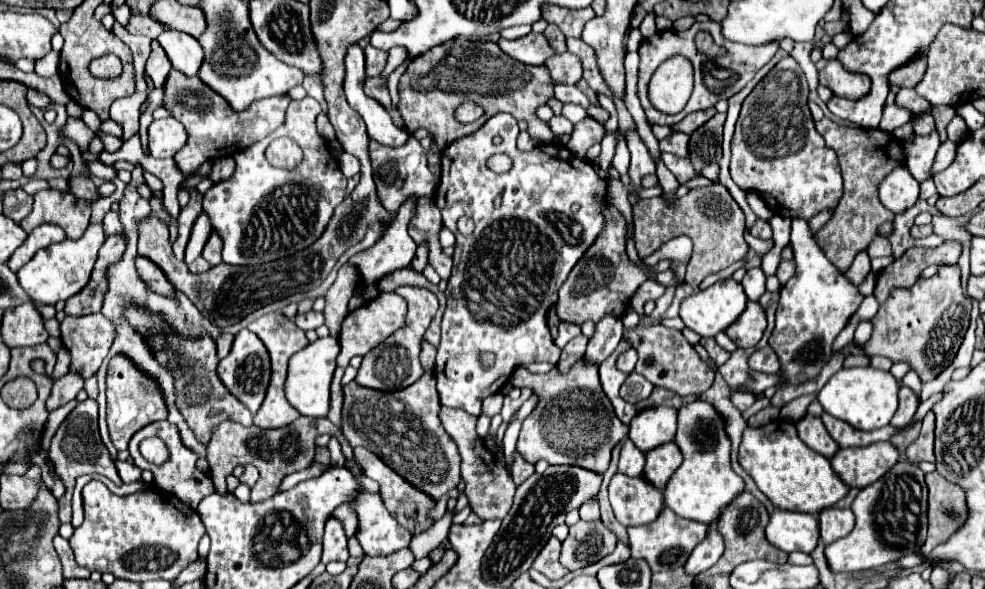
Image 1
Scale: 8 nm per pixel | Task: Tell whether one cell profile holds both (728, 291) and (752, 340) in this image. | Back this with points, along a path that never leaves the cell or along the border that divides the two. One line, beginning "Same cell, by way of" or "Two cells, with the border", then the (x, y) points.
Two cells, with the border (724, 331), (726, 330), (726, 328), (728, 328), (728, 326), (730, 326), (730, 324), (733, 324), (740, 317), (740, 314), (744, 312), (749, 301)

